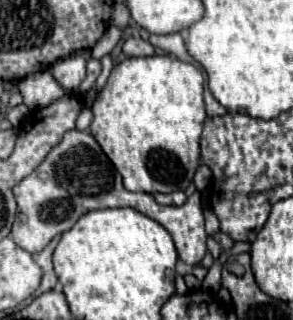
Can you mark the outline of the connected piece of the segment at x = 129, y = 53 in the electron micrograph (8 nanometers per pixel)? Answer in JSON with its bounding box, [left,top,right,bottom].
[124,37,154,57]

